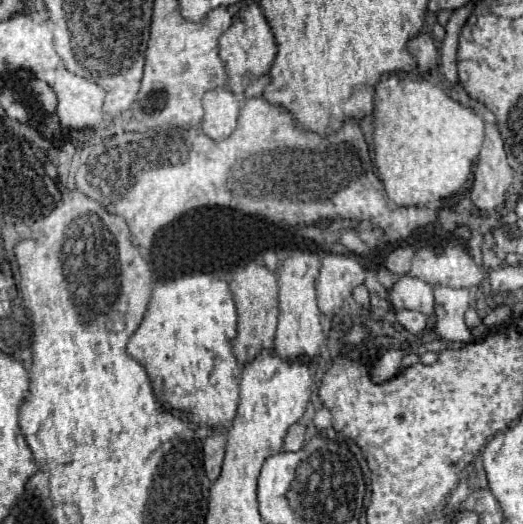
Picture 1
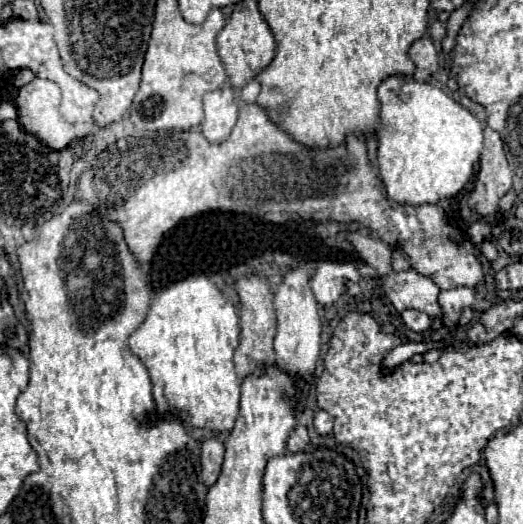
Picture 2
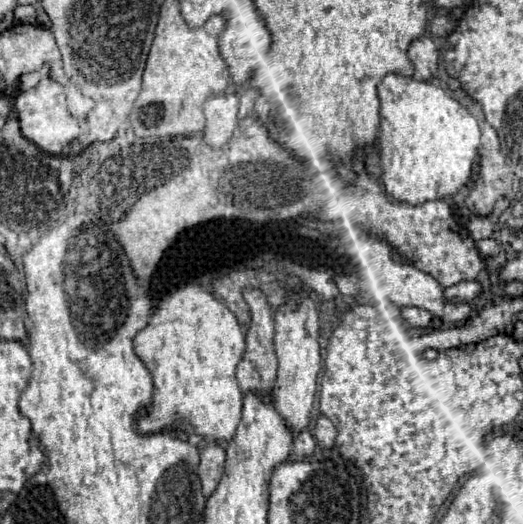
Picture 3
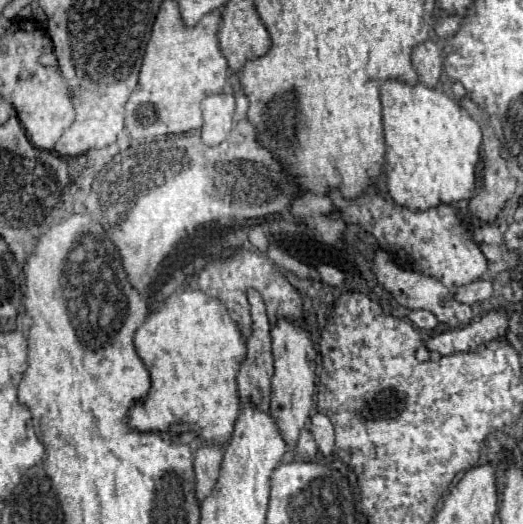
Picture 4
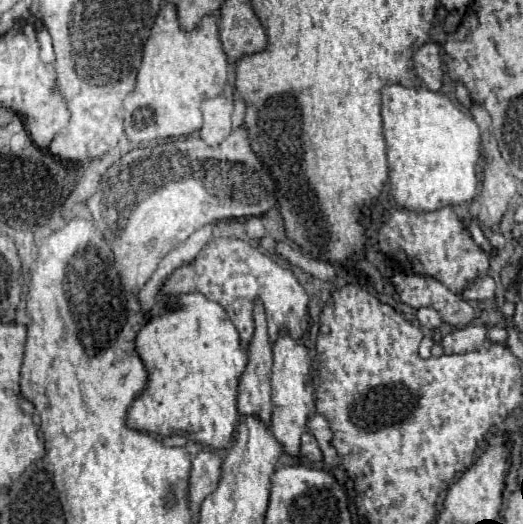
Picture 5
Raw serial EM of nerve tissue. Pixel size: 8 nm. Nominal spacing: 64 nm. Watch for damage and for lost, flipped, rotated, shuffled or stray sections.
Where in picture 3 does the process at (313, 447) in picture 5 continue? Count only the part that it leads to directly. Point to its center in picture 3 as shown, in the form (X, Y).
(303, 447)

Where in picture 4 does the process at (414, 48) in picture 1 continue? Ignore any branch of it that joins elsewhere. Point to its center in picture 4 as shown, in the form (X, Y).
(427, 58)

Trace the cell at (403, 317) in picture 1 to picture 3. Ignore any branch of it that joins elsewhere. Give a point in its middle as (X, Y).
(420, 318)

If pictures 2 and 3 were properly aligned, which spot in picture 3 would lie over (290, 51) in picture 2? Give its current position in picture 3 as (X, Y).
(288, 47)

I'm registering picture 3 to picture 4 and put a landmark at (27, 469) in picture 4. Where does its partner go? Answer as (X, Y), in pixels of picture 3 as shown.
(29, 473)

